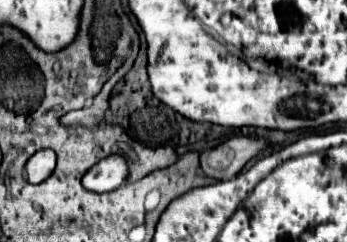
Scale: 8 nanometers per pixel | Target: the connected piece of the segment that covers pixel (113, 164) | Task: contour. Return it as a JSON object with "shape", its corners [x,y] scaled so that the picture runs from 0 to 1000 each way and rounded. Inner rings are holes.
{"shape":[[[317,645],[300,653],[294,669],[282,669],[277,686],[265,686],[242,736],[236,736],[236,769],[254,793],[323,793],[334,777],[352,769],[352,752],[363,744],[369,702],[363,702],[363,669],[352,645]]]}

